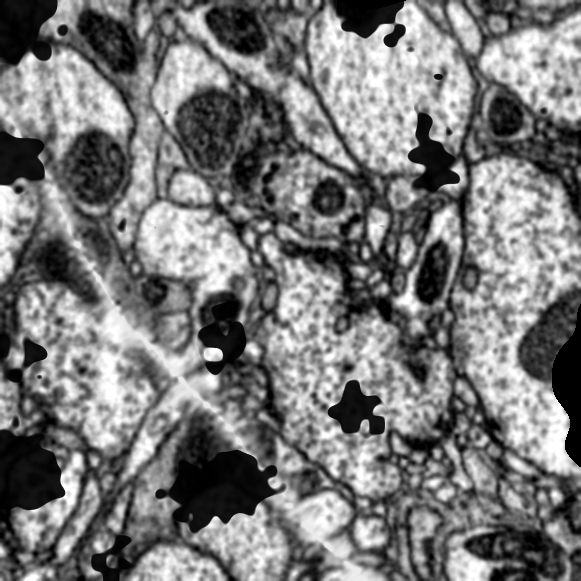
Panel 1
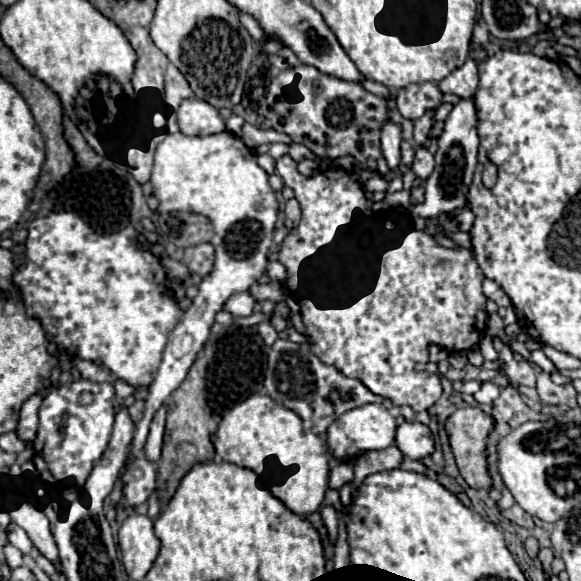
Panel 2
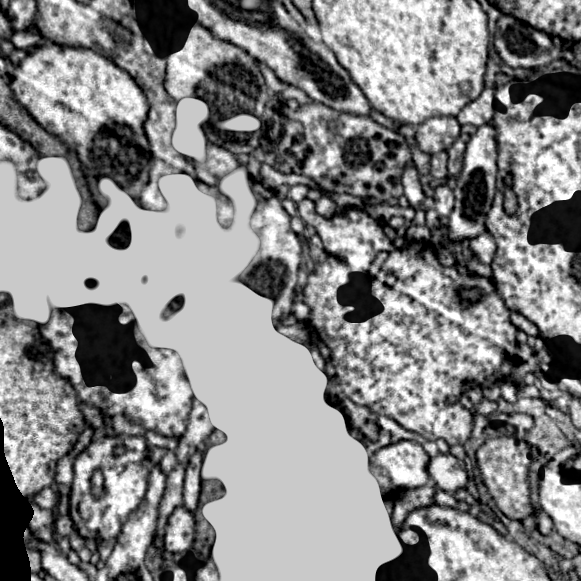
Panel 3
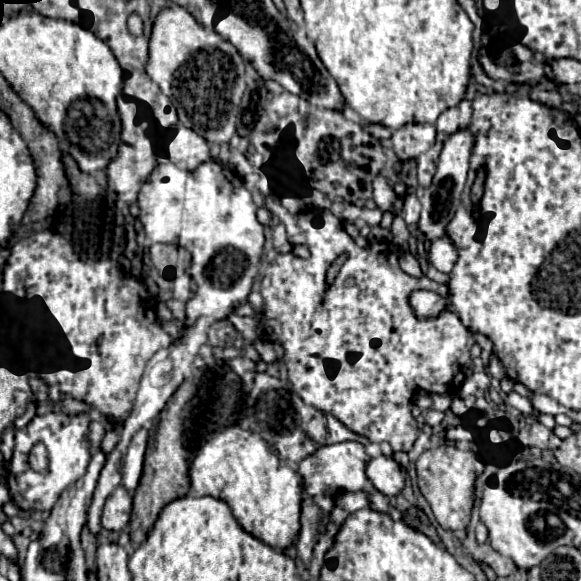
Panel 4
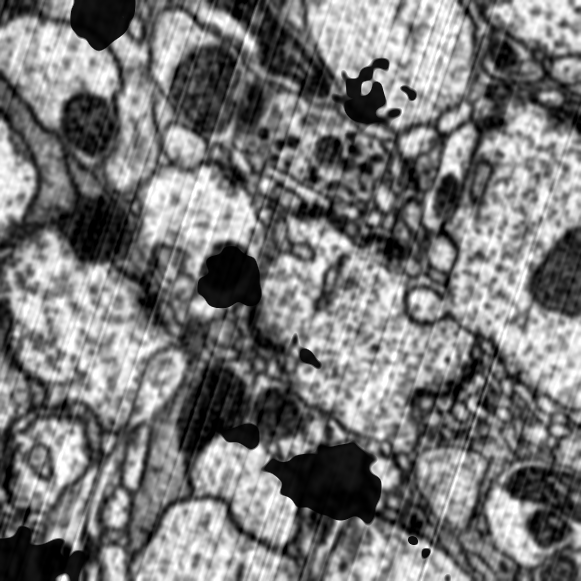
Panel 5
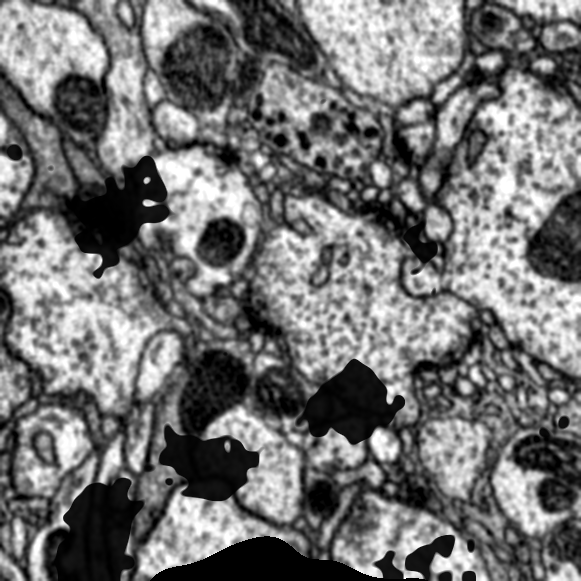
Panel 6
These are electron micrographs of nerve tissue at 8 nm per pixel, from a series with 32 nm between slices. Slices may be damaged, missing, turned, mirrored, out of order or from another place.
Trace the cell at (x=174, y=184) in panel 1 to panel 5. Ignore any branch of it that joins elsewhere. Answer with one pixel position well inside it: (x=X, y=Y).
(x=187, y=150)

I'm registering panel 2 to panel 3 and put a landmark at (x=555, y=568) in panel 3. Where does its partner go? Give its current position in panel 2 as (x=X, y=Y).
(x=514, y=540)

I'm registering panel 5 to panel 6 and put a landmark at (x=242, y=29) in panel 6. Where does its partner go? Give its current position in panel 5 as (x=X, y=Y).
(x=253, y=51)

